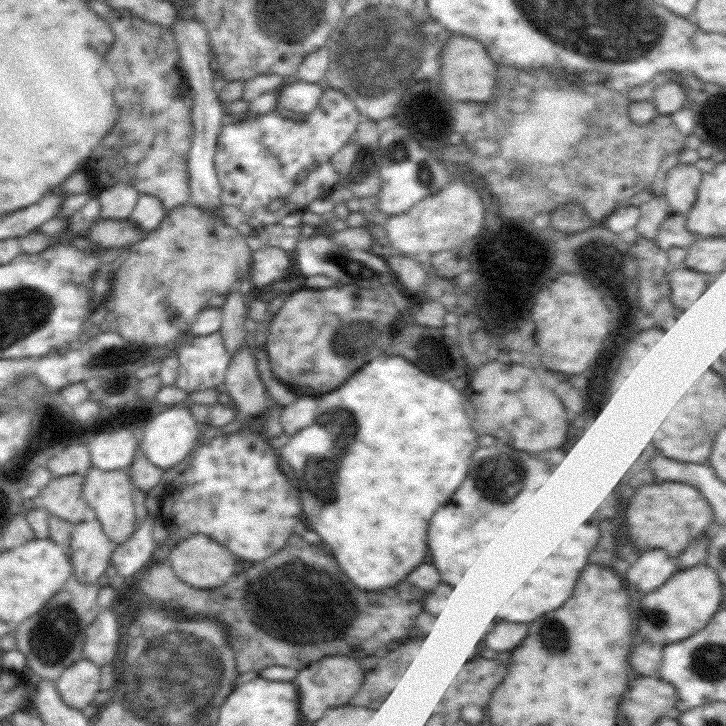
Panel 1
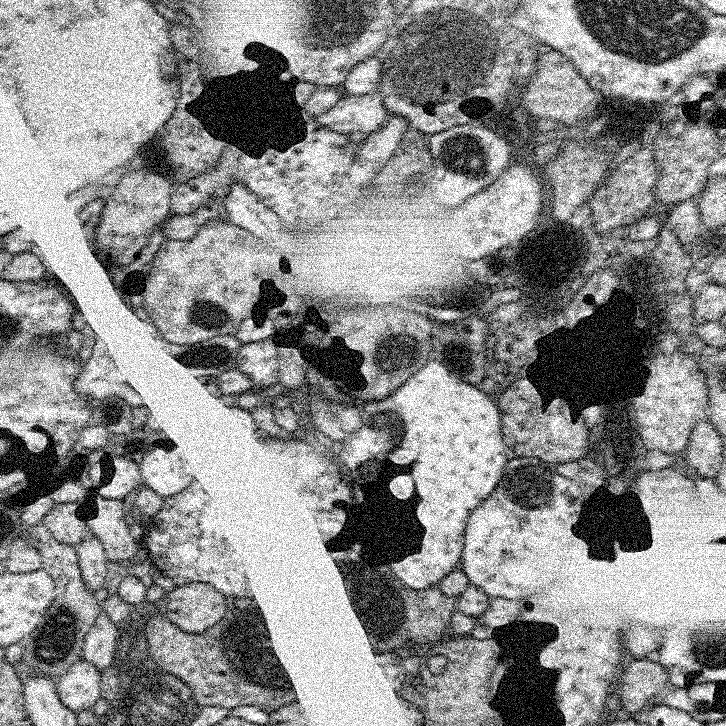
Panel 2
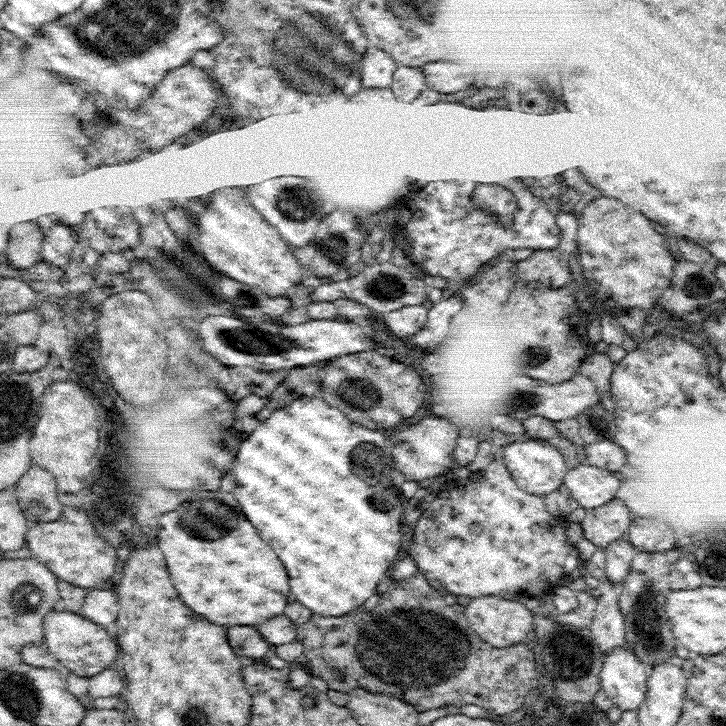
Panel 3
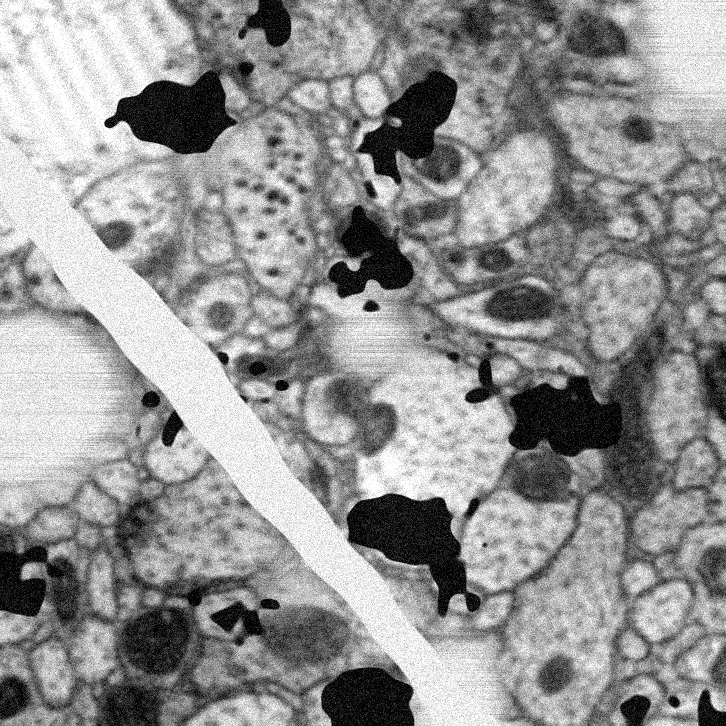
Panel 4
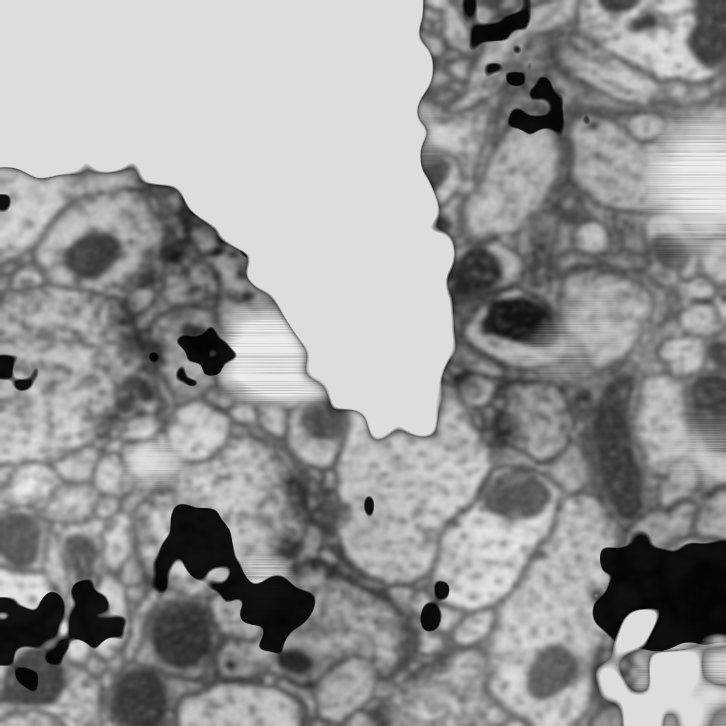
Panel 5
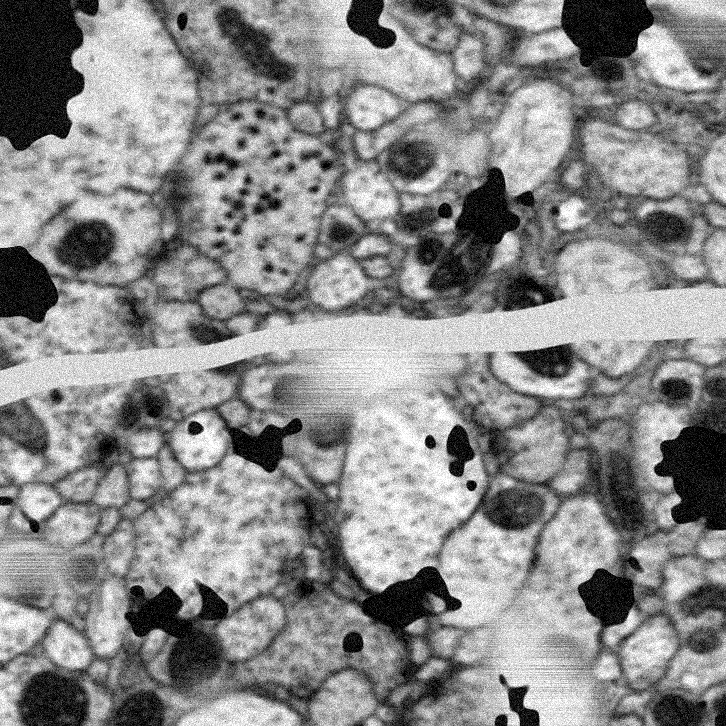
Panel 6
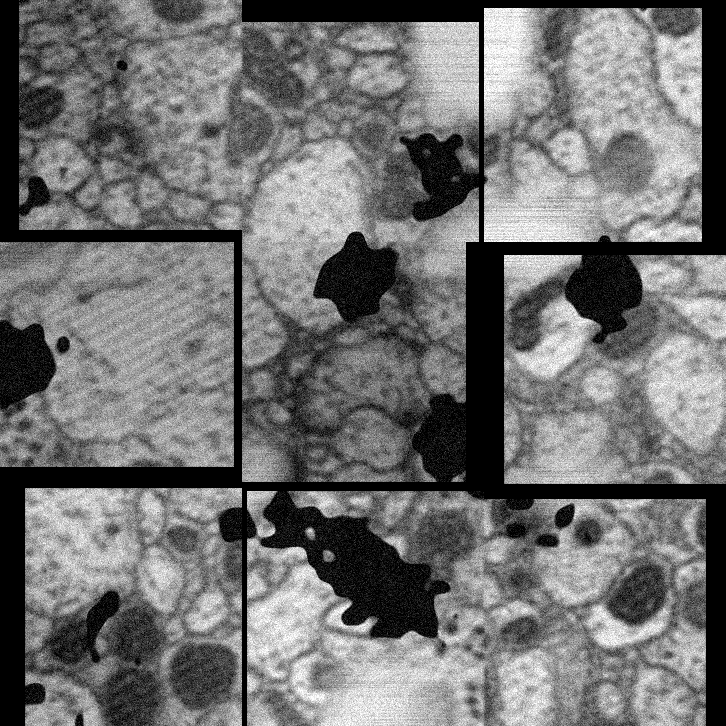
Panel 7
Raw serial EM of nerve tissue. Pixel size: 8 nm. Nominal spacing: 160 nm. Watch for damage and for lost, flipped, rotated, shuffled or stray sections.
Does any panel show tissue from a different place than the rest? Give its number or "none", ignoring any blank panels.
none

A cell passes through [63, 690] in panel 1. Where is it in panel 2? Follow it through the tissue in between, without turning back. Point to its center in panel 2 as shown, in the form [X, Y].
[79, 689]

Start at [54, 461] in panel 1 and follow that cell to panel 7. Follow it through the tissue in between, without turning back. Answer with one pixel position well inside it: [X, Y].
[184, 206]

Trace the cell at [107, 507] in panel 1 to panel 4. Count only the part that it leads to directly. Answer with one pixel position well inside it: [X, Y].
[94, 507]

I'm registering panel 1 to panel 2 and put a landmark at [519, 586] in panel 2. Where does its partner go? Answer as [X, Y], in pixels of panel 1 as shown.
[523, 609]

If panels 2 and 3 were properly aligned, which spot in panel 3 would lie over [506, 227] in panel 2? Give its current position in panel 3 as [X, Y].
[242, 266]

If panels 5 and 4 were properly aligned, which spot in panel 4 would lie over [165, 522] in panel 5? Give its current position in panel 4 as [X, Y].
[147, 538]

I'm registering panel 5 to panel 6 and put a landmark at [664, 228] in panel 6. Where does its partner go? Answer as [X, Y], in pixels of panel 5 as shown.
[667, 250]

